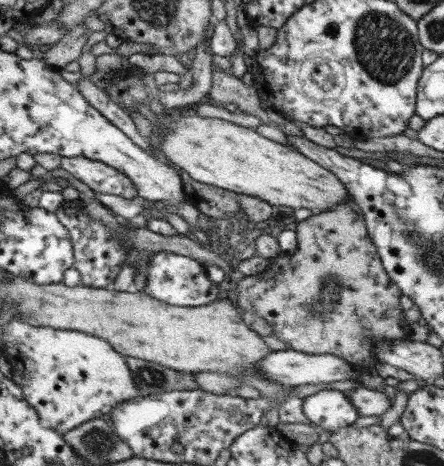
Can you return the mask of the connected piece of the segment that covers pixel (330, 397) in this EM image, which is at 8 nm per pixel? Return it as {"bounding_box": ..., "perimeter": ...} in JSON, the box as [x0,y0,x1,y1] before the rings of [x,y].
{"bounding_box":[303,390,359,432],"perimeter":[[[321,390],[303,400],[303,413],[315,427],[335,432],[350,427],[359,417],[356,407],[339,390]]]}

